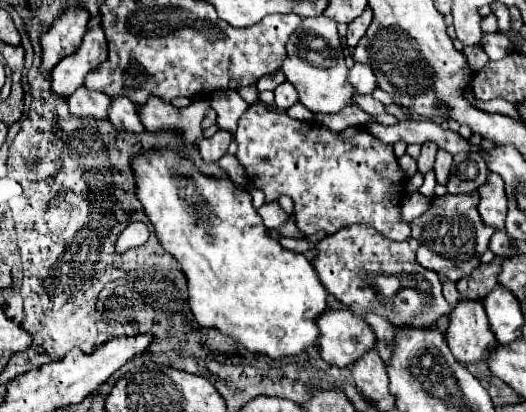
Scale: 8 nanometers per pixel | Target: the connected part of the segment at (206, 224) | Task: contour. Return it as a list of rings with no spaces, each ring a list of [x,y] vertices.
[[[175,151],[139,155],[133,161],[133,171],[137,199],[145,207],[161,247],[181,263],[189,283],[189,305],[201,327],[219,329],[241,341],[247,351],[271,359],[301,355],[317,345],[319,327],[315,321],[329,309],[327,291],[323,291],[317,273],[305,255],[283,249],[279,241],[267,235],[261,217],[251,205],[251,195],[233,193],[233,183],[229,179],[217,181],[201,175],[187,157]]]

